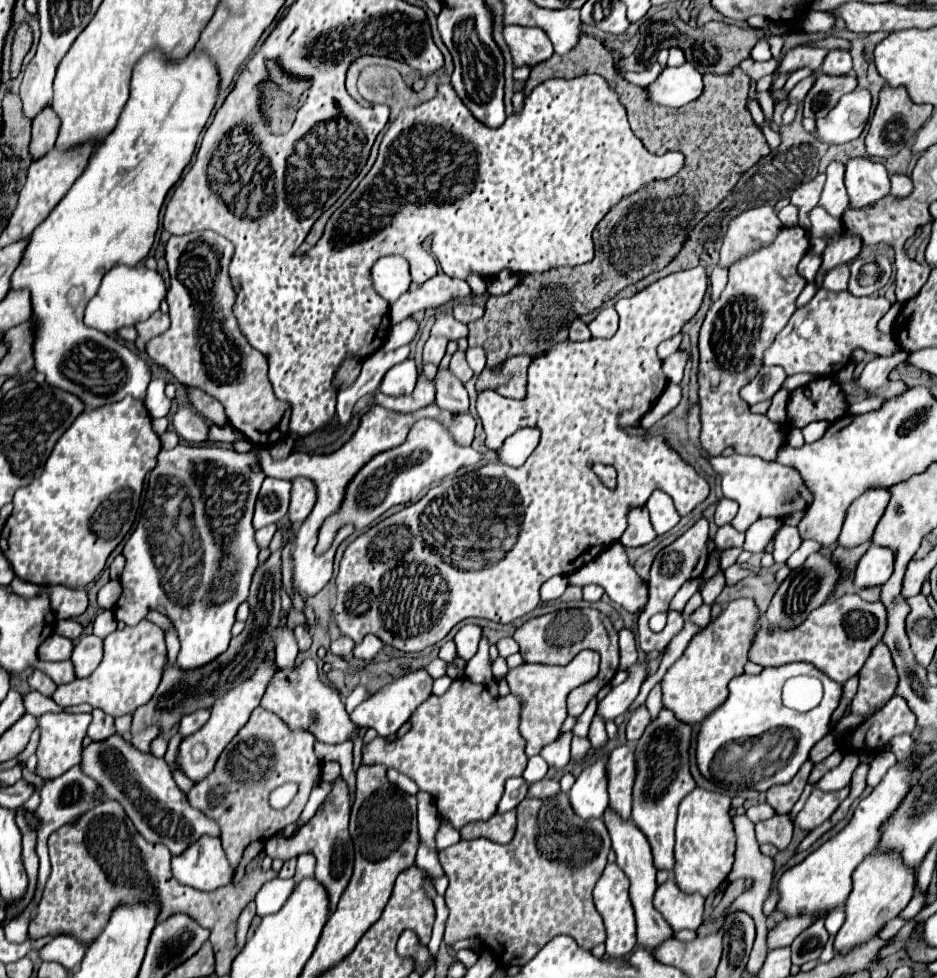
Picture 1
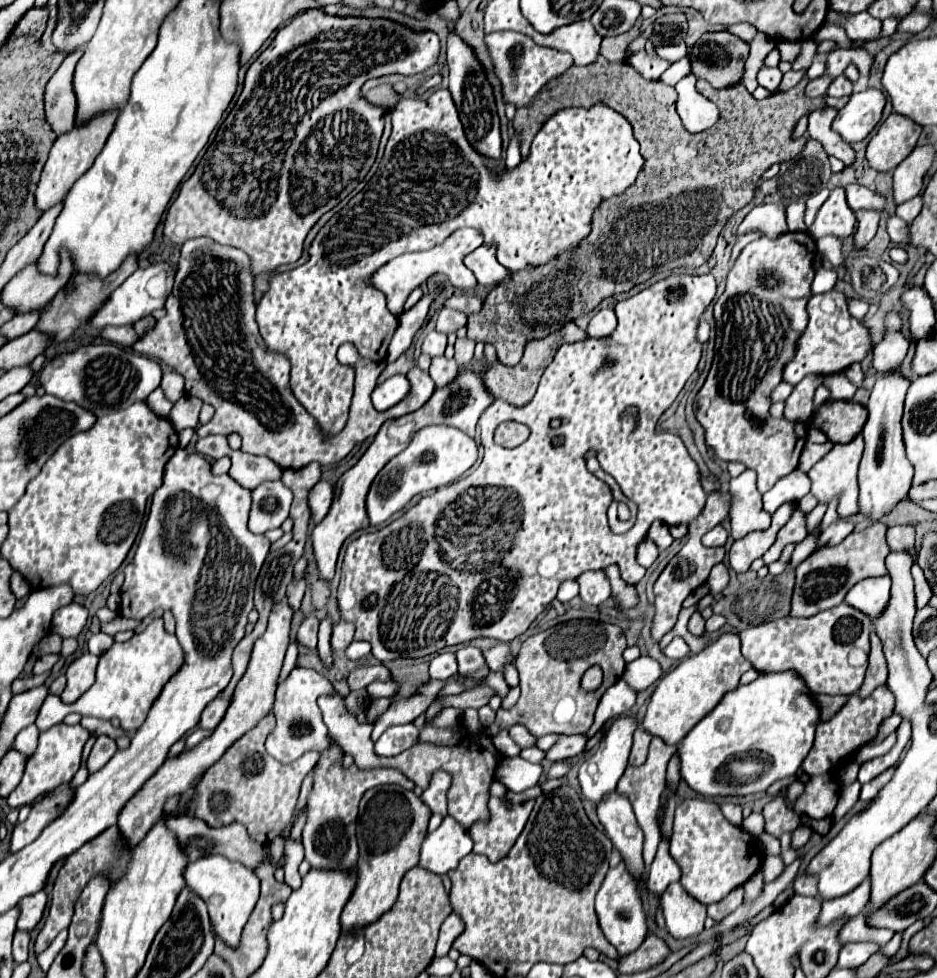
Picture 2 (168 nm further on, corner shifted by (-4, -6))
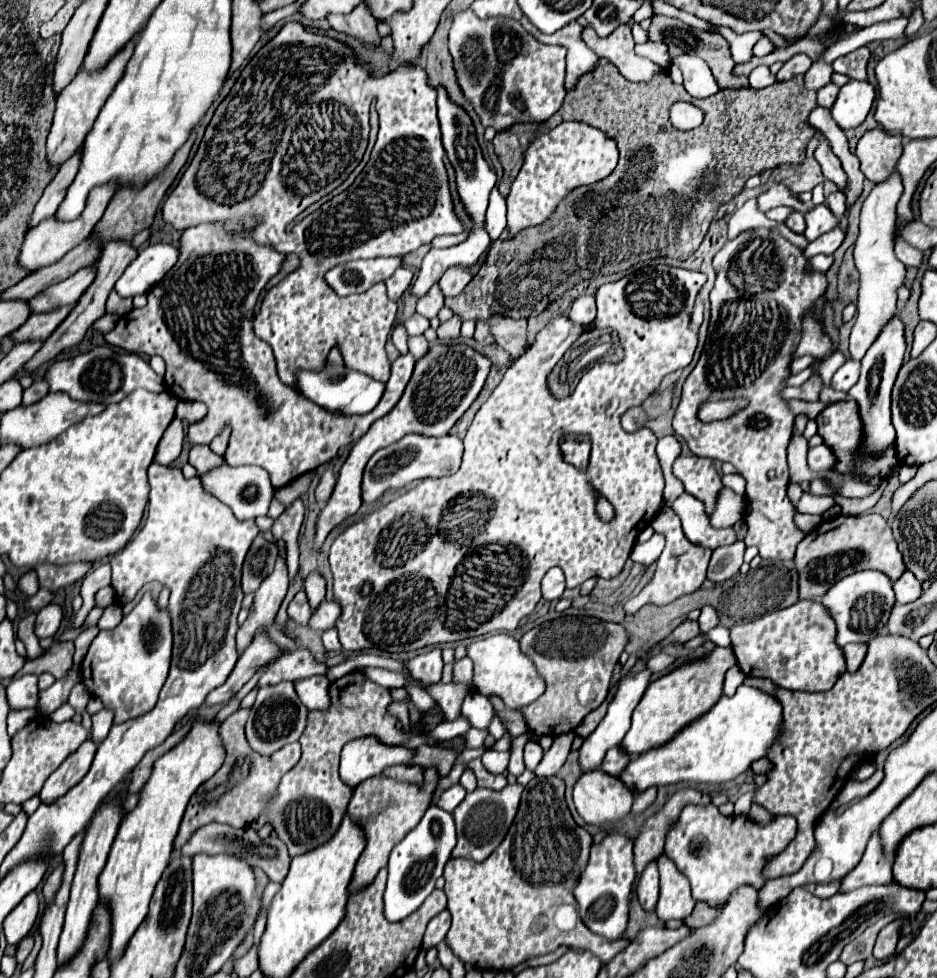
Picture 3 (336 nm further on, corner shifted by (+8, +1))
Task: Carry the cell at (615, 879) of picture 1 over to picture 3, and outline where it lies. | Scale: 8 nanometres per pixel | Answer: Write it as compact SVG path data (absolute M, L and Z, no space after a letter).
M610 834L602 842L590 848L590 858L584 872L574 886L574 898L578 902L580 920L592 930L608 940L618 940L628 924L628 896L634 882L634 862L632 862L632 840L624 834Z

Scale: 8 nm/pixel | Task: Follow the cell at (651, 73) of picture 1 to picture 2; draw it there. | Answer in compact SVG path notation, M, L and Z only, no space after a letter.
M684 57L684 59L672 63L672 65L662 73L660 83L664 83L664 85L676 85L676 83L678 83L684 75L688 75L688 73L690 73L690 61L688 61L688 57Z

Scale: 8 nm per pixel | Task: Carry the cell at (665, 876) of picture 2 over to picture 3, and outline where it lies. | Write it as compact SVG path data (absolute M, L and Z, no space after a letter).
M650 862L638 884L638 902L646 912L654 912L656 900L658 900L658 868L656 862Z

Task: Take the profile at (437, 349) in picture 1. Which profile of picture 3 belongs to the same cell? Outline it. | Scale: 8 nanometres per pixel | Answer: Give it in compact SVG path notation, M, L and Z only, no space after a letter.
M414 314L404 322L404 326L408 330L408 336L420 336L426 328L430 328L430 322L428 322L428 318L424 318L420 314Z

